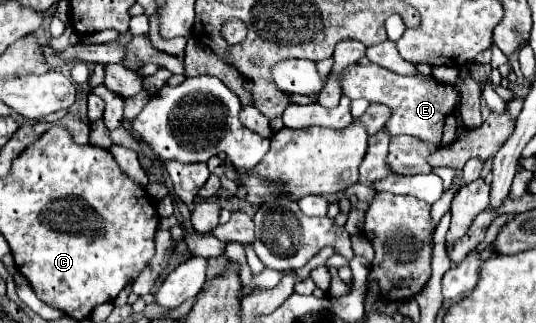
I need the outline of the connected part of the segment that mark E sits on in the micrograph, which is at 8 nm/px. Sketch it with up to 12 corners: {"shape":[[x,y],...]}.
{"shape":[[349,65],[341,91],[391,109],[391,135],[447,147],[471,129],[433,75]]}

